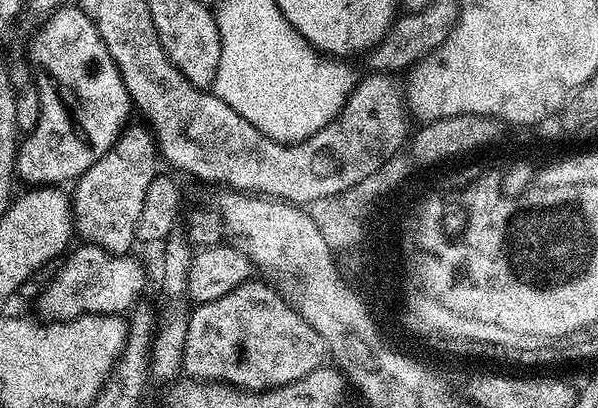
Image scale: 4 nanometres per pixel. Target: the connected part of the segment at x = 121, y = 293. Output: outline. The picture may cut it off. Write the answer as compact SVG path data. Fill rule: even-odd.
M76 246L58 264L59 272L51 280L46 280L37 300L40 311L38 314L51 321L66 321L76 319L78 315L122 316L127 313L123 311L134 305L135 298L142 293L143 286L147 283L147 275L143 272L142 265L131 253L115 255L100 247L79 246L83 247Z

